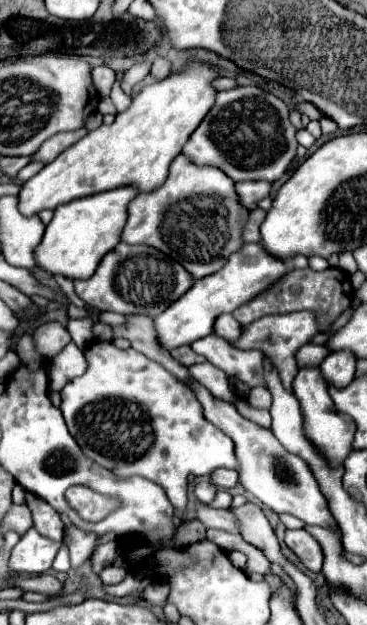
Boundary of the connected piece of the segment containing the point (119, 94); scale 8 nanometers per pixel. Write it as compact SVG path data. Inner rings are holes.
M116 72L116 79L111 90L112 93L110 93L110 98L119 113L125 111L132 102L131 97L126 95L120 87L122 77L123 72Z

